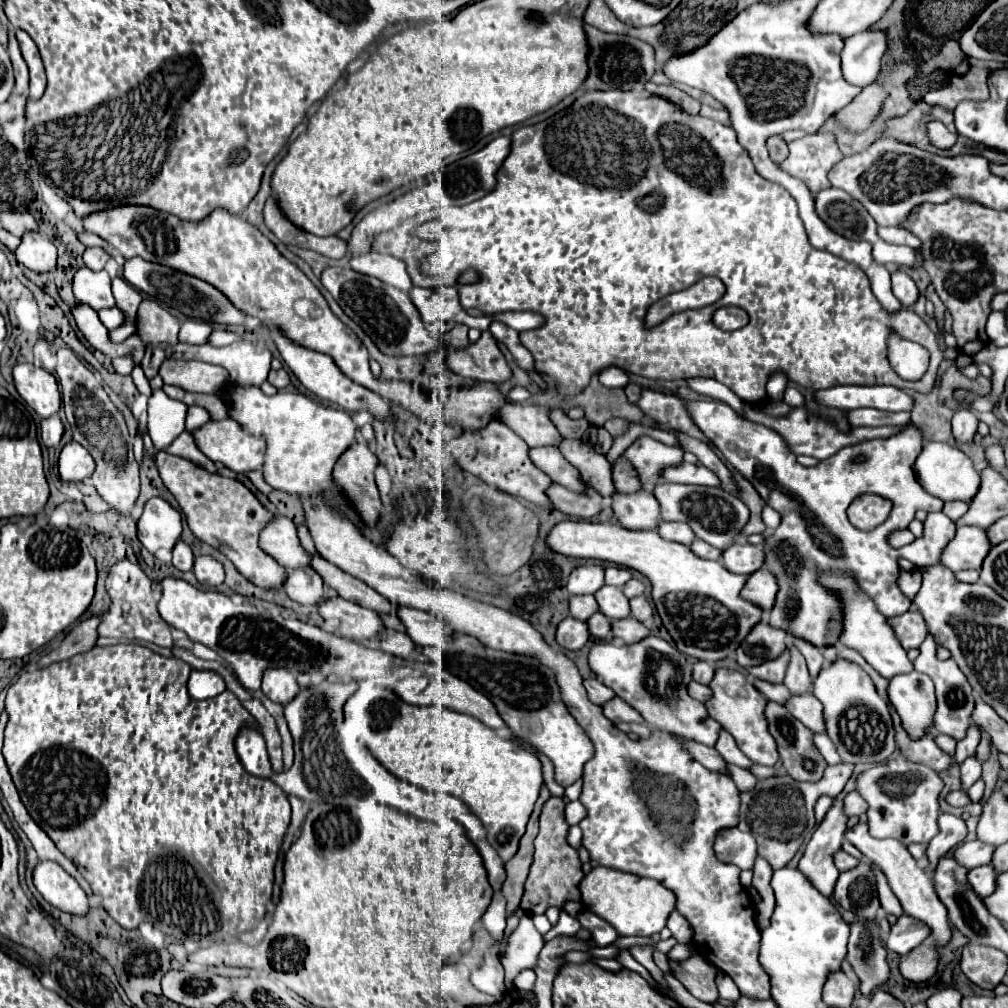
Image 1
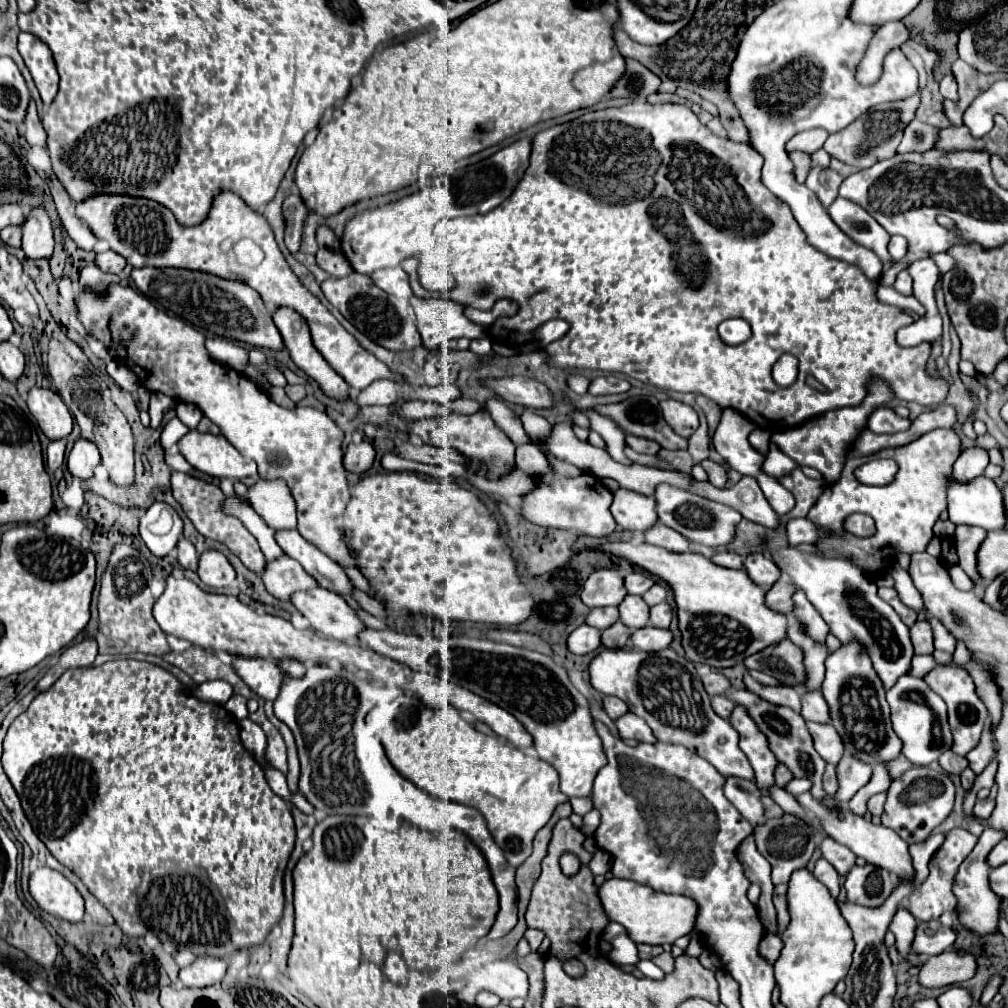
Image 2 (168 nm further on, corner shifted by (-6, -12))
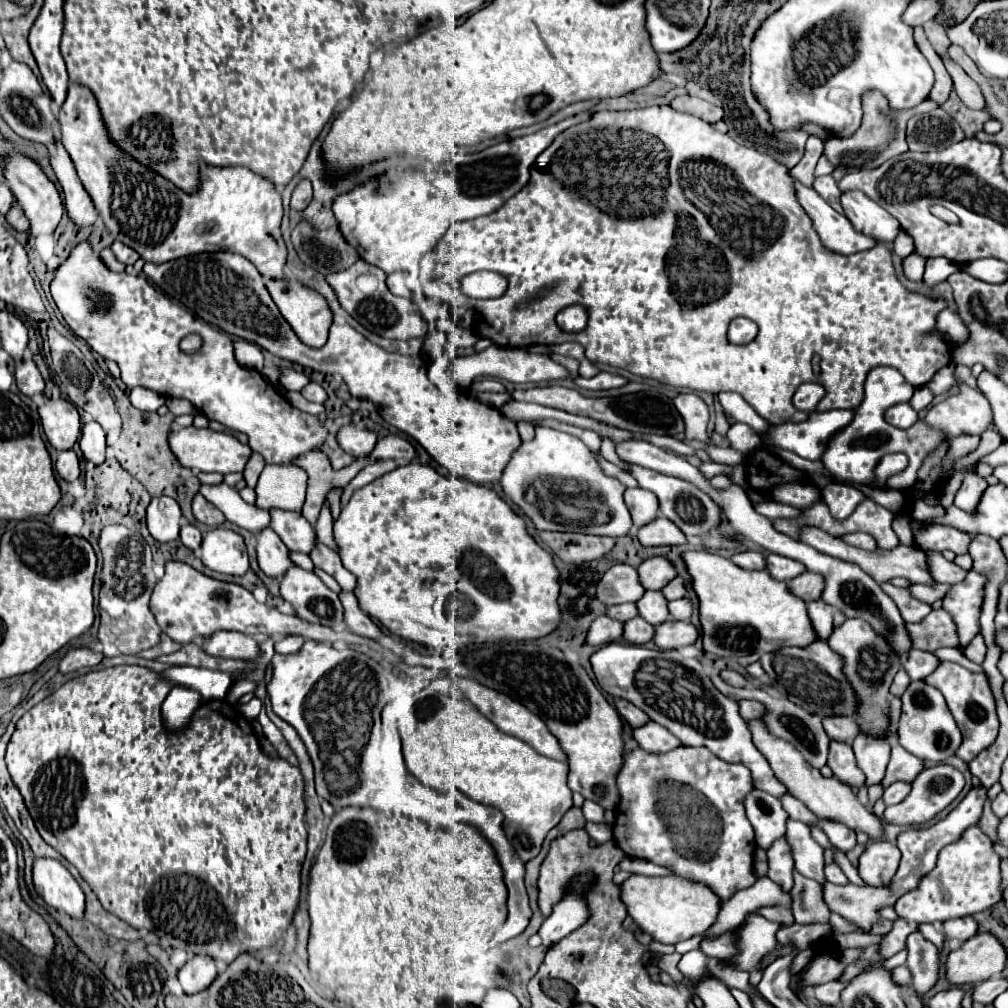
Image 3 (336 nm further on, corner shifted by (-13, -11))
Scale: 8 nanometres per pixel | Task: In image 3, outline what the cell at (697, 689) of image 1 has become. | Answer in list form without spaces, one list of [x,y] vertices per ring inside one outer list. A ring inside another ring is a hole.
[[[740,701],[740,715],[748,719],[760,719],[766,713],[766,707],[760,701]]]

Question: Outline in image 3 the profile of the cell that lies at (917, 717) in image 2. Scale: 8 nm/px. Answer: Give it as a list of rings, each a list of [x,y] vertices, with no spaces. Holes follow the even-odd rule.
[[[912,681],[906,693],[902,695],[902,717],[898,725],[900,745],[910,751],[912,755],[924,759],[924,761],[946,761],[952,757],[960,745],[960,729],[946,707],[946,701],[942,693],[924,681]]]

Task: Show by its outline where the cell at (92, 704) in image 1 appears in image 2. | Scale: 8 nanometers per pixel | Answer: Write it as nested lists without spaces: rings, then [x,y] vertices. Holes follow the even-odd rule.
[[[111,660],[103,666],[67,670],[47,692],[39,692],[29,708],[9,726],[3,742],[3,768],[21,800],[25,816],[35,824],[35,834],[111,912],[123,934],[137,938],[155,932],[161,938],[167,936],[175,946],[189,948],[197,956],[221,958],[239,948],[263,944],[271,928],[281,920],[283,872],[293,852],[296,828],[291,806],[269,788],[263,770],[245,752],[233,716],[223,706],[203,704],[189,692],[183,692],[183,688],[185,684],[165,668],[139,660]]]

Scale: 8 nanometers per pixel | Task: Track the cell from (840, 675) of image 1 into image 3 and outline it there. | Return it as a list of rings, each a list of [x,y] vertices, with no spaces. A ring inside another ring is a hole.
[[[846,619],[840,627],[834,627],[830,639],[826,639],[834,651],[838,651],[846,659],[846,677],[854,683],[854,691],[858,691],[858,701],[862,707],[858,709],[858,723],[862,731],[874,731],[874,735],[882,735],[888,729],[886,719],[886,697],[892,685],[894,675],[902,667],[900,655],[888,645],[888,641],[874,633],[872,625],[864,619]]]

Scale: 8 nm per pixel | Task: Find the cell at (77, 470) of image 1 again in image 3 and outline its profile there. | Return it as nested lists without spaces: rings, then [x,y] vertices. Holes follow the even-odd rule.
[[[90,421],[82,427],[80,449],[84,453],[84,459],[94,465],[100,465],[106,459],[106,435],[96,421]]]

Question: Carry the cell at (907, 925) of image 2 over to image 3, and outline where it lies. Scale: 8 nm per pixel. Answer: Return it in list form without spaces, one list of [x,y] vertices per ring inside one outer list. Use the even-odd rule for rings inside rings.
[[[918,931],[908,937],[906,947],[912,987],[920,997],[924,997],[938,981],[938,949]]]

